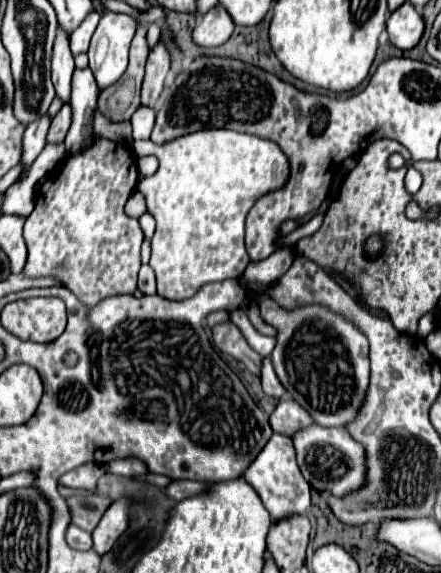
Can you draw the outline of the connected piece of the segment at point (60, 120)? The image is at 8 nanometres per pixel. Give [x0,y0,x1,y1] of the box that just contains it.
[46,105,70,143]

